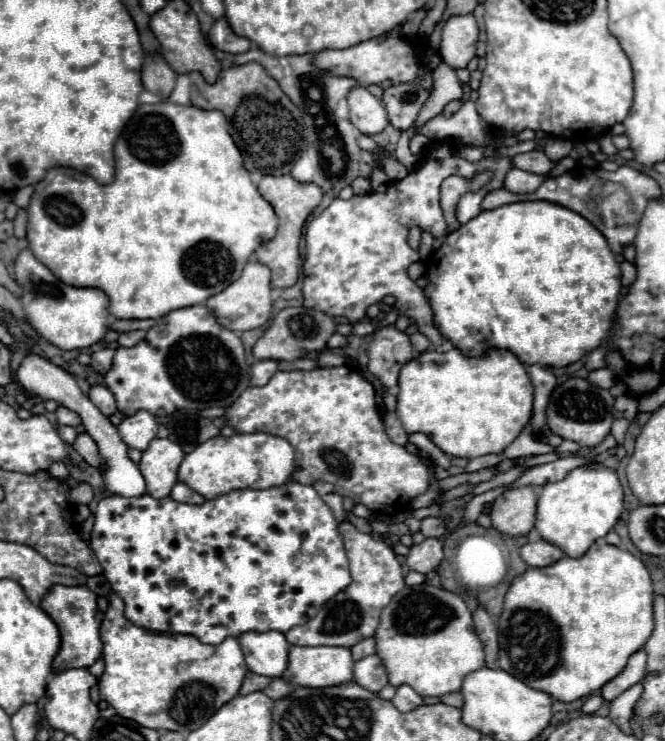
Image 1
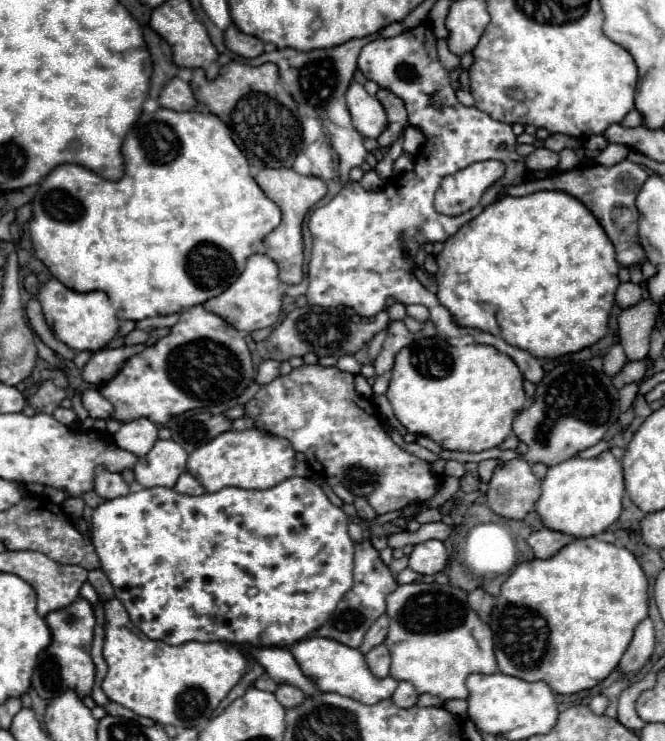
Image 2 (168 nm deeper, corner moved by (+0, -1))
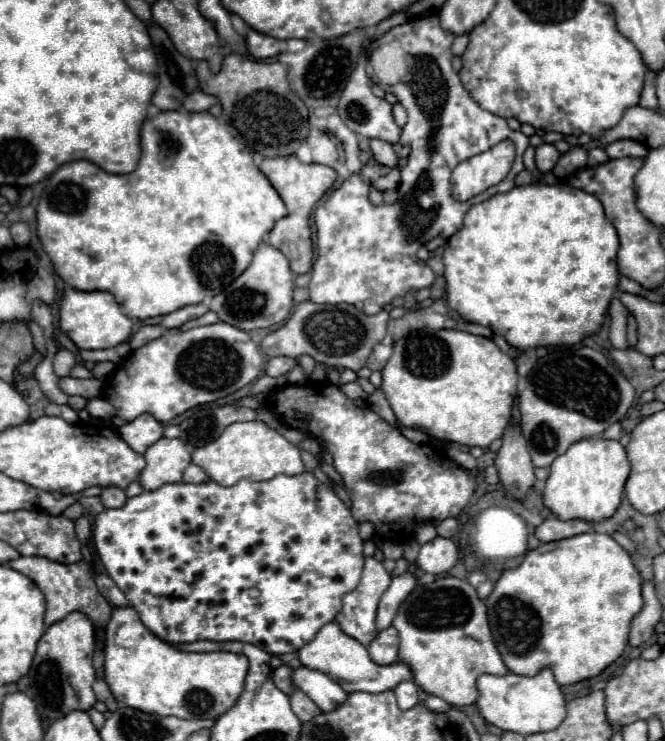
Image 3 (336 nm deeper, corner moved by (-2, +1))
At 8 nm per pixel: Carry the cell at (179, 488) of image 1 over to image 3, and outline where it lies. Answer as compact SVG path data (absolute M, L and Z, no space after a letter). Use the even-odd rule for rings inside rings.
M190 464L186 470L184 470L184 482L188 484L202 484L202 482L208 482L208 476L202 468L198 468L196 464Z

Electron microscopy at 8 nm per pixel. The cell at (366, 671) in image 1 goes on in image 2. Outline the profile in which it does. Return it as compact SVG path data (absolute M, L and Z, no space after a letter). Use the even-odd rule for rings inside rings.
M378 644L376 648L372 648L366 654L366 662L368 662L368 668L372 670L374 676L378 676L378 678L388 676L388 672L390 672L390 652L388 652L386 644Z

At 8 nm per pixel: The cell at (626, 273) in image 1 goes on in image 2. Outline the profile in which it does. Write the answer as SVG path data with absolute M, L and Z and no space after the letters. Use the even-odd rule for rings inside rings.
M624 282L616 290L616 304L622 310L626 310L630 306L636 306L642 298L644 298L644 290L638 284L632 284L632 282Z

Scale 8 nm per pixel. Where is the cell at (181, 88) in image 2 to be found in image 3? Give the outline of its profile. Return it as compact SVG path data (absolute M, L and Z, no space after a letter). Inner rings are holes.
M194 90L194 92L190 92L184 100L182 100L182 106L184 106L184 110L188 110L188 112L204 112L204 110L208 110L212 104L216 104L218 100L214 98L214 96L208 96L208 94L204 94L204 92L200 92L200 90Z

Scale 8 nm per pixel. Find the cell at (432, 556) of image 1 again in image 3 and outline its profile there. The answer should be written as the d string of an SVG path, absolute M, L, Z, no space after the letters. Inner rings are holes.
M434 538L426 542L416 558L416 566L428 574L444 574L448 572L458 560L458 548L448 538Z

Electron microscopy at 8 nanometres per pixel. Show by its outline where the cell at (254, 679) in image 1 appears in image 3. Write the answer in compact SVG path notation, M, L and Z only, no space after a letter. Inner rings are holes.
M284 664L272 672L272 682L274 682L276 688L280 688L284 694L290 694L290 692L294 690L294 684L290 682L290 672L292 672L292 668L290 668L290 666L284 666Z

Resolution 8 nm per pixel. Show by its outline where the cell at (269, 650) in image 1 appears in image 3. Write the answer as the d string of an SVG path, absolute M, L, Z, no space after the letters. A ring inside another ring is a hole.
M304 666L292 670L292 684L298 690L302 690L306 696L310 696L322 712L330 712L332 708L340 706L348 698L348 694L340 688L338 682L334 682L322 672L316 670L310 672Z

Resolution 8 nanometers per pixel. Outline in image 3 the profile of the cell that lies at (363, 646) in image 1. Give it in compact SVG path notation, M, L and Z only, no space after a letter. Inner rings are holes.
M410 572L392 578L390 588L384 592L378 606L378 632L390 624L398 630L398 660L408 664L414 674L412 680L418 688L446 700L450 706L474 704L478 698L476 678L480 674L508 674L508 668L504 666L492 640L484 602L476 596L476 590L468 584L468 580L452 576L438 578L432 584L414 586L416 580Z

